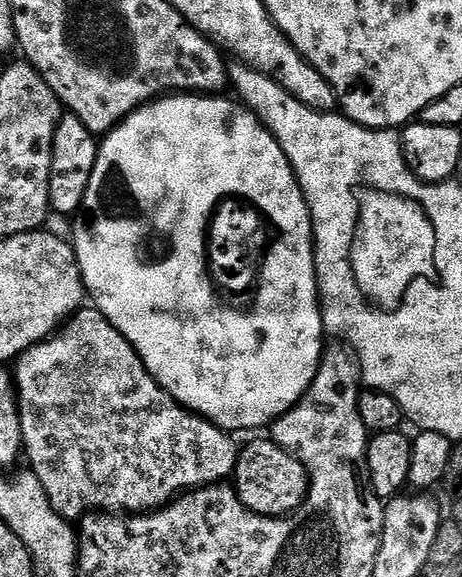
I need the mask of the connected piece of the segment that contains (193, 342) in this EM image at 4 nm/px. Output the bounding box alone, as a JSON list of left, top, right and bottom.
[74,95,325,429]

